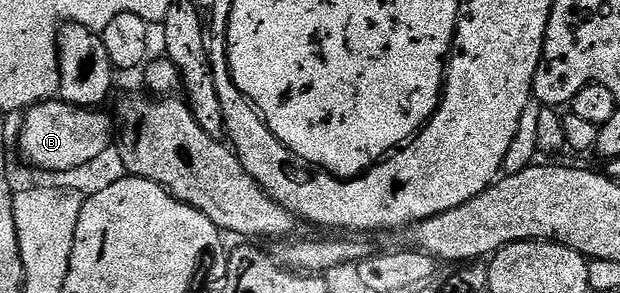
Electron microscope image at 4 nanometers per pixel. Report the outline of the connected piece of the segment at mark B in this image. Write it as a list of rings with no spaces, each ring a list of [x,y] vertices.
[[[53,99],[51,101],[41,101],[38,105],[33,105],[31,109],[27,110],[23,114],[24,117],[24,126],[20,129],[20,153],[22,156],[25,157],[26,160],[29,161],[32,165],[37,165],[40,169],[45,169],[48,173],[68,173],[71,169],[80,169],[83,165],[88,165],[91,161],[96,161],[99,159],[100,156],[103,155],[104,152],[108,149],[108,144],[113,144],[114,141],[114,121],[111,116],[110,118],[107,117],[106,114],[100,113],[104,111],[93,111],[90,109],[80,109],[77,105],[67,105],[62,100]]]

